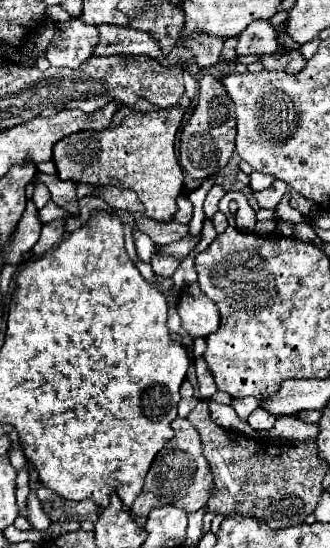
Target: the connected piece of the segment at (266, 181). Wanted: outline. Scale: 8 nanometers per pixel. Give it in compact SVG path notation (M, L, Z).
M241 161L241 163L239 163L239 167L241 167L241 171L245 171L245 173L251 177L249 187L253 187L253 191L263 191L265 187L271 187L271 183L275 181L275 177L255 171L255 169L253 169L249 163L245 163L245 161Z

